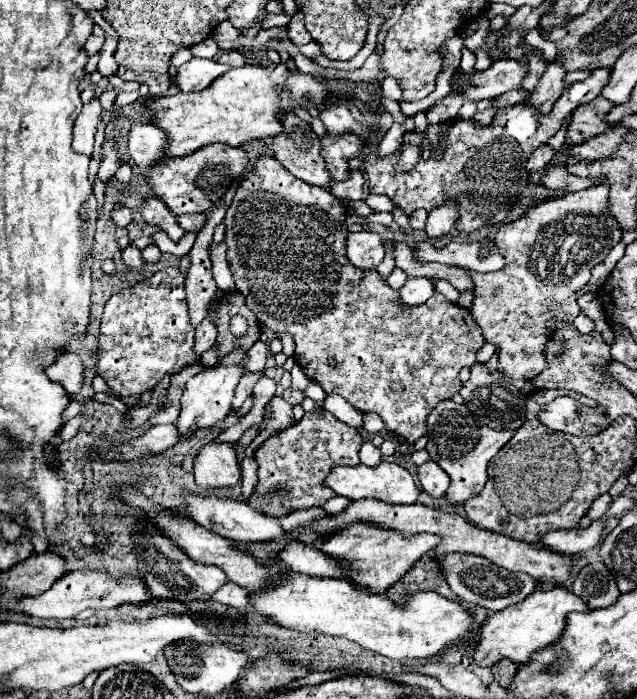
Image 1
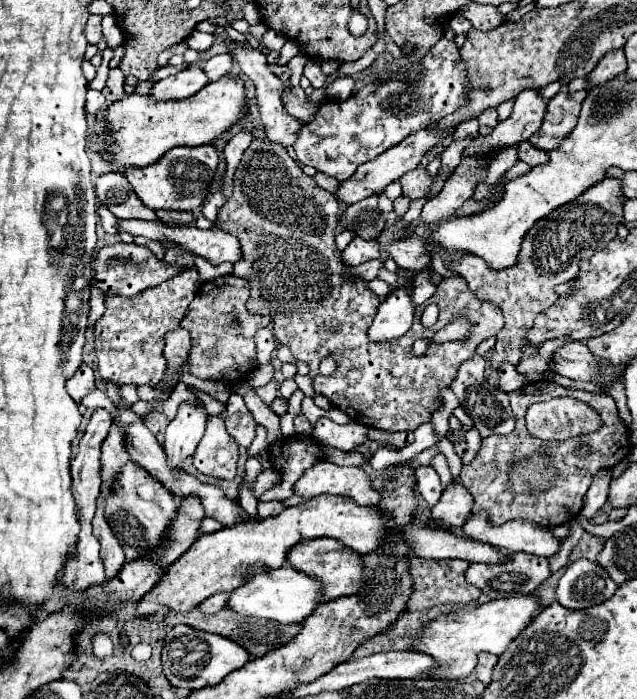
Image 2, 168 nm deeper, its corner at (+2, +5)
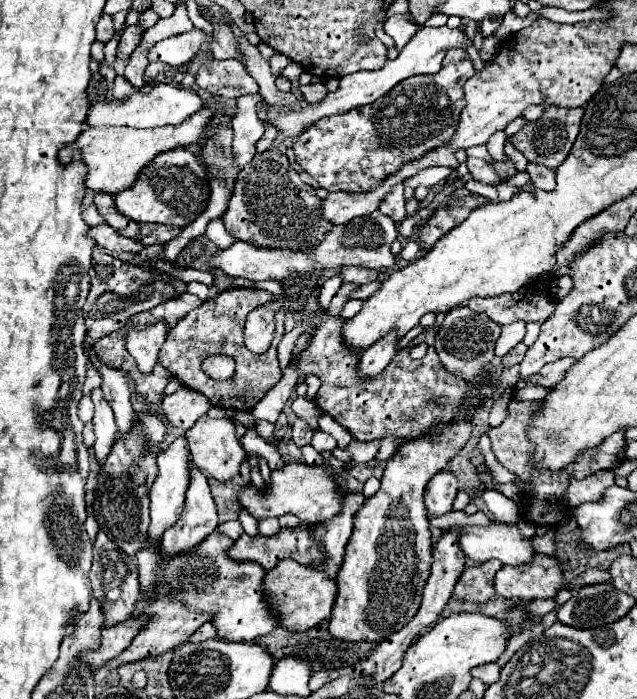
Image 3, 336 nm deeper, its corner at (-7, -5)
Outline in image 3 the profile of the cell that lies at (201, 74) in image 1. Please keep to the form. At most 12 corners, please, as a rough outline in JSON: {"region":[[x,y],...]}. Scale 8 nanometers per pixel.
{"region":[[119,75],[91,89],[91,127],[179,125],[205,103],[155,83],[145,95]]}

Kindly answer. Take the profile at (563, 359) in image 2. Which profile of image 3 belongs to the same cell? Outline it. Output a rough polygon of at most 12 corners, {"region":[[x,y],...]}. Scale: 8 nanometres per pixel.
{"region":[[563,357],[527,381],[555,387],[577,359]]}

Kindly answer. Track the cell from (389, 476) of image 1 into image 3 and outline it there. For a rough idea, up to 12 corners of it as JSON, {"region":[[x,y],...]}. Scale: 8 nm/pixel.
{"region":[[287,463],[265,493],[239,505],[255,519],[293,513],[317,523],[341,513],[345,495],[331,469]]}

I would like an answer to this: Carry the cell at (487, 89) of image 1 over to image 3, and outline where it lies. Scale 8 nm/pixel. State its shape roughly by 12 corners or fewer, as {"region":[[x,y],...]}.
{"region":[[463,49],[293,143],[327,191],[369,191],[453,137]]}

